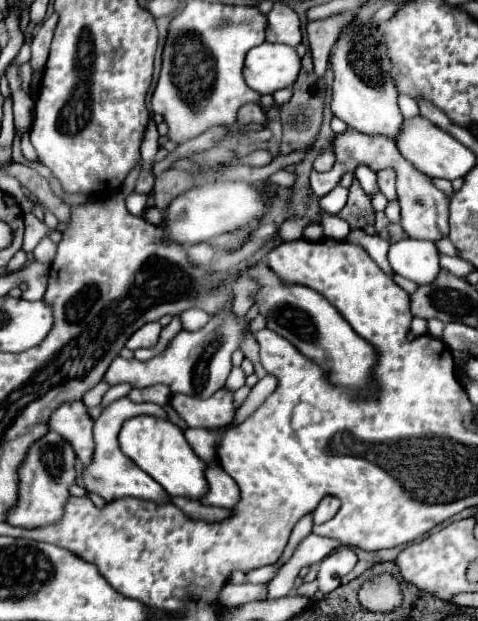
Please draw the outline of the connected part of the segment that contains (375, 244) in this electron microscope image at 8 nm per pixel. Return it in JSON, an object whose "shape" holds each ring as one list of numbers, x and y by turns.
{"shape":[[353,229,349,235,347,235,347,241,353,243,353,245,359,245,363,247,369,257,387,273,391,275,391,267,389,267,389,261,387,261,387,249,389,249,389,243,385,239,381,239,379,235,367,235,363,233,361,229]]}

